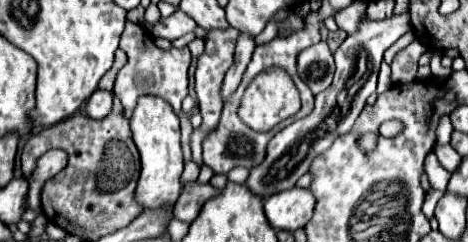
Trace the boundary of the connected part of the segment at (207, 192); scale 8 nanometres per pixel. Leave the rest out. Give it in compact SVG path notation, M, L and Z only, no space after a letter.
M187 181L183 185L183 191L179 195L179 201L177 201L175 209L173 209L173 217L179 219L179 221L191 223L199 215L203 203L207 199L215 197L217 193L219 193L219 189L213 189L209 183L203 185L199 181Z

